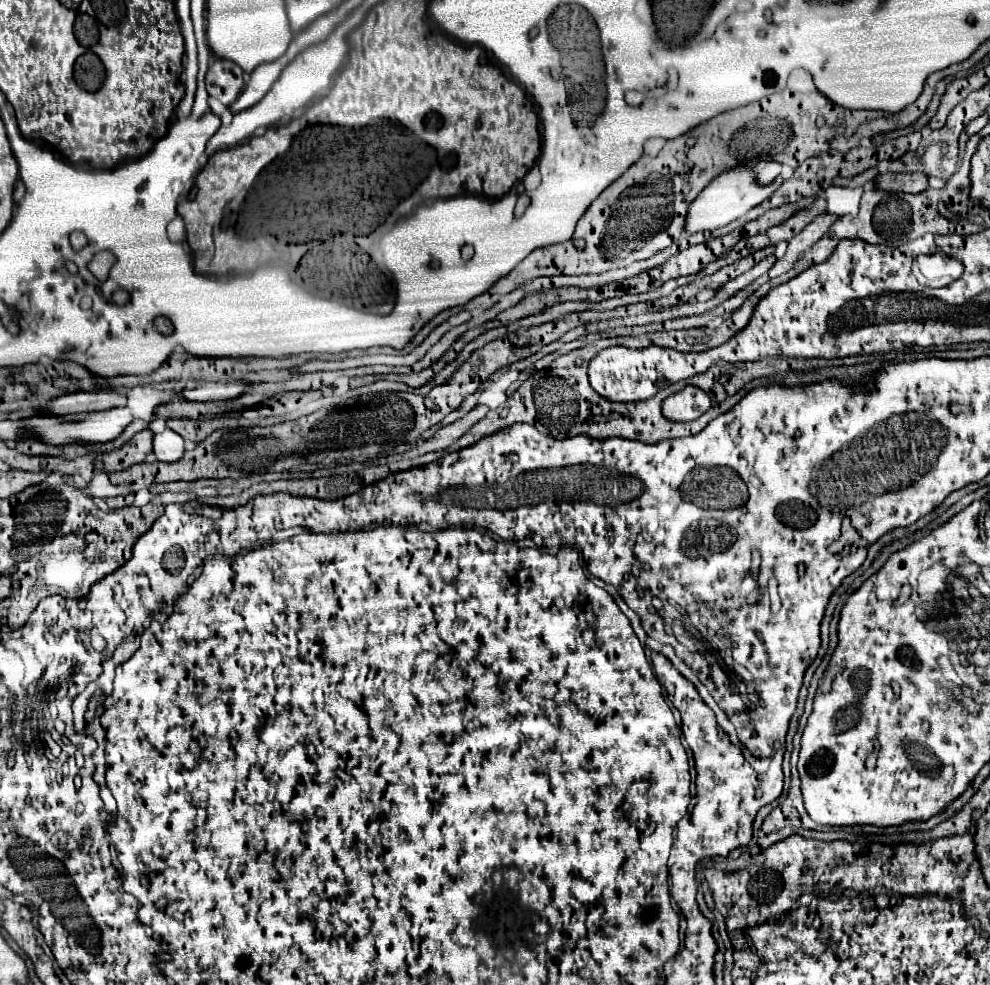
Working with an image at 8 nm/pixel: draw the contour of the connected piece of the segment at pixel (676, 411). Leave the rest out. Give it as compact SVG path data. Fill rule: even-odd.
M692 385L666 397L666 401L662 403L662 413L670 421L694 421L708 409L710 409L708 393Z

